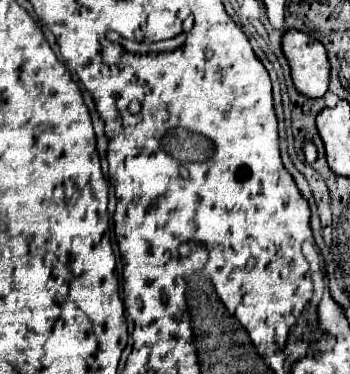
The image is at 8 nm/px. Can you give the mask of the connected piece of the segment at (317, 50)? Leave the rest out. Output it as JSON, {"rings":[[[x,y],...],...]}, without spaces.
{"rings":[[[291,28],[283,32],[281,48],[289,62],[297,92],[309,98],[321,98],[329,86],[329,62],[323,44]]]}

